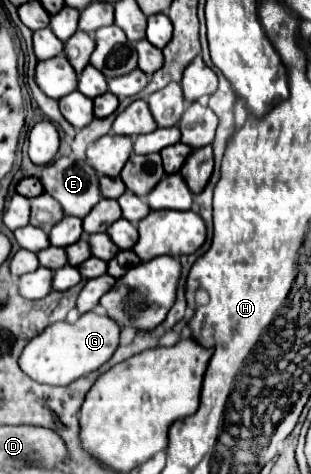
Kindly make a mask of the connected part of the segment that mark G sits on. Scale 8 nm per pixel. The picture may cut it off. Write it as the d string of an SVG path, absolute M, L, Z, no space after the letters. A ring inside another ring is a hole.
M86 312L80 316L78 322L56 322L50 324L42 334L32 338L20 356L20 368L32 376L36 382L52 384L52 386L66 386L74 382L82 374L88 374L100 368L118 348L120 340L120 326L108 318L106 314Z

